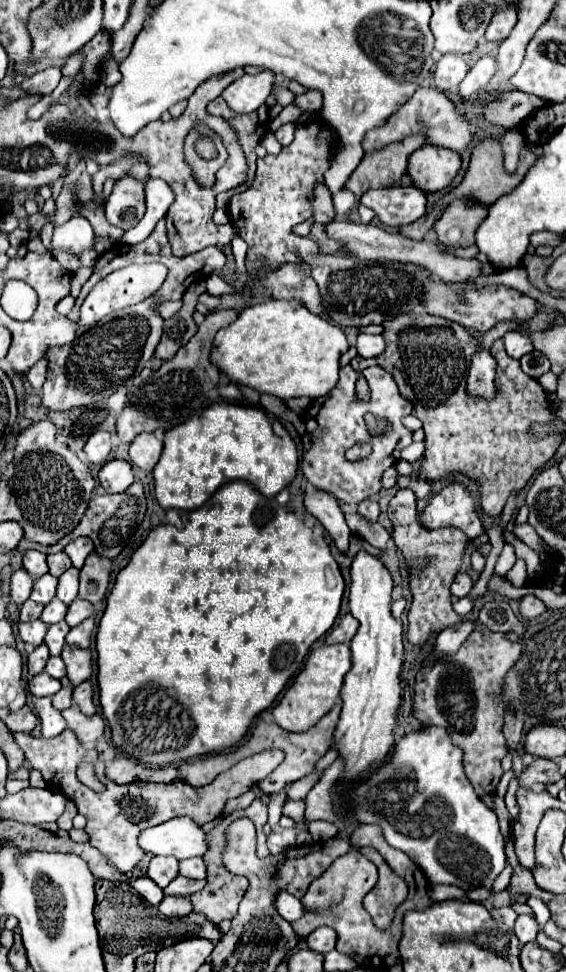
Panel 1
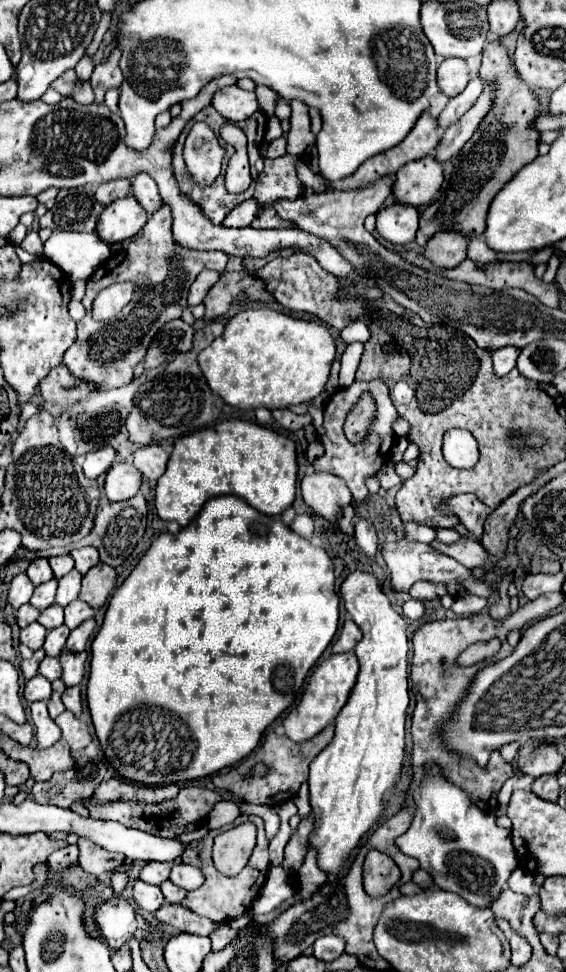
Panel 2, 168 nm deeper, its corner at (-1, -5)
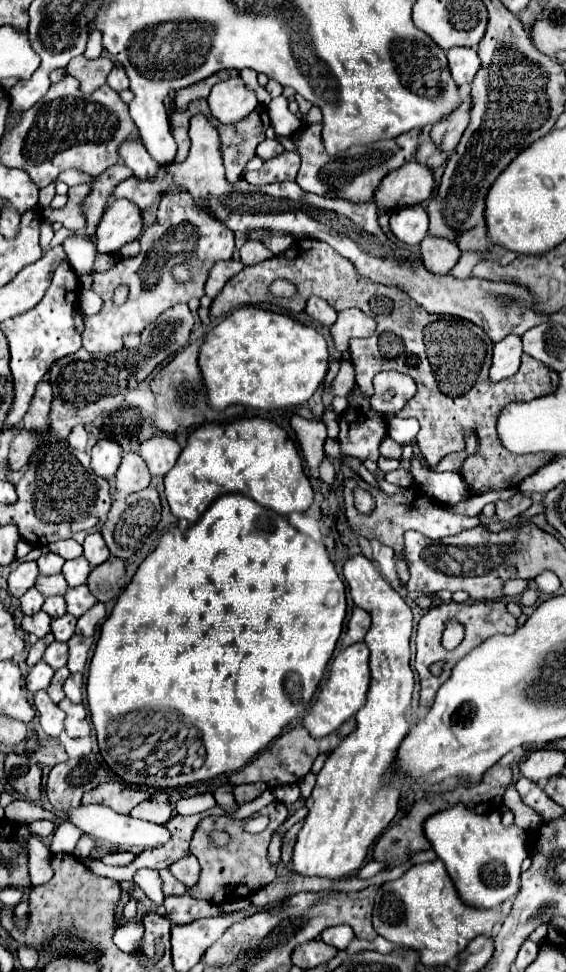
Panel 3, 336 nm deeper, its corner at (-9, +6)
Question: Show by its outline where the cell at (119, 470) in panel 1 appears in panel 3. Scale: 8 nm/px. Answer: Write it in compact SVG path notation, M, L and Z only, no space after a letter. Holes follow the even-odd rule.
M126 453L122 457L122 465L116 471L116 487L122 493L136 493L140 489L146 489L150 483L148 467L144 465L144 459L138 453Z

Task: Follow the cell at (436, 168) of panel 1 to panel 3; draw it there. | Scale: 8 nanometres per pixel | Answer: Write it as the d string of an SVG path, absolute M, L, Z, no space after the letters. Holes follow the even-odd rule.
M410 161L384 177L374 193L374 199L378 209L394 211L422 203L430 197L432 187L432 169L424 169L424 165L416 165L416 161Z

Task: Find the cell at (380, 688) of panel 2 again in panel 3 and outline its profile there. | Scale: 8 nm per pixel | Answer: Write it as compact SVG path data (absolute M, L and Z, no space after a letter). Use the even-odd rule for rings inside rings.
M364 555L348 557L342 575L350 587L354 605L368 611L372 617L372 627L364 637L364 643L370 649L372 681L366 705L356 713L356 731L350 733L326 759L318 773L318 789L314 787L312 795L306 799L308 815L298 833L290 861L290 871L298 875L316 875L334 881L354 875L364 865L370 845L396 817L400 777L392 773L392 765L396 751L410 729L406 715L414 691L414 675L410 669L410 607Z

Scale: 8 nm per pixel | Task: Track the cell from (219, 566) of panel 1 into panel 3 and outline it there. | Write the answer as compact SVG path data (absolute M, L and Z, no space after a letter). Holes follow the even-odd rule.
M236 493L218 497L200 517L200 521L188 527L188 531L180 531L174 527L162 535L158 547L142 561L136 575L132 577L132 583L120 593L110 617L100 627L100 639L88 667L86 693L102 759L106 761L110 771L126 785L148 787L152 791L180 789L196 781L214 779L226 771L240 771L256 753L260 753L276 737L280 737L280 733L292 719L306 713L324 677L326 663L330 661L336 641L342 633L344 615L344 583L340 581L322 543L296 531L286 517L280 517L278 513L256 505L256 501L252 501L250 497Z

